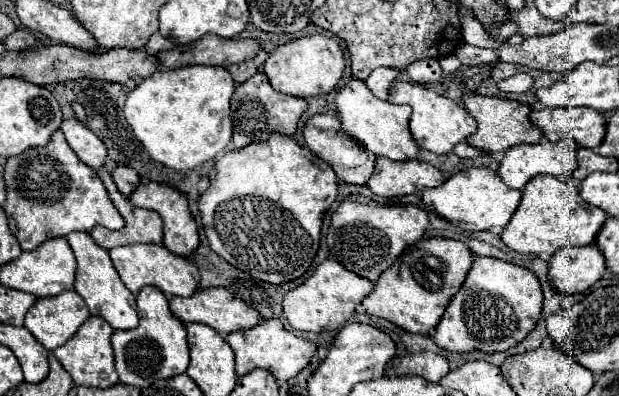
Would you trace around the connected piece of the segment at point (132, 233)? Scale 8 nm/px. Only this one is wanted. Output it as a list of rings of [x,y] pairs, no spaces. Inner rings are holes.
[[[100,168],[98,176],[102,178],[102,182],[104,182],[116,210],[126,220],[126,226],[122,230],[118,230],[118,232],[98,226],[98,228],[94,228],[90,232],[94,242],[98,246],[106,248],[106,250],[126,246],[126,244],[136,244],[136,242],[160,244],[162,242],[162,218],[152,210],[142,210],[142,208],[132,206],[132,202],[118,192],[118,188],[112,182],[112,176],[106,172],[106,168]]]

